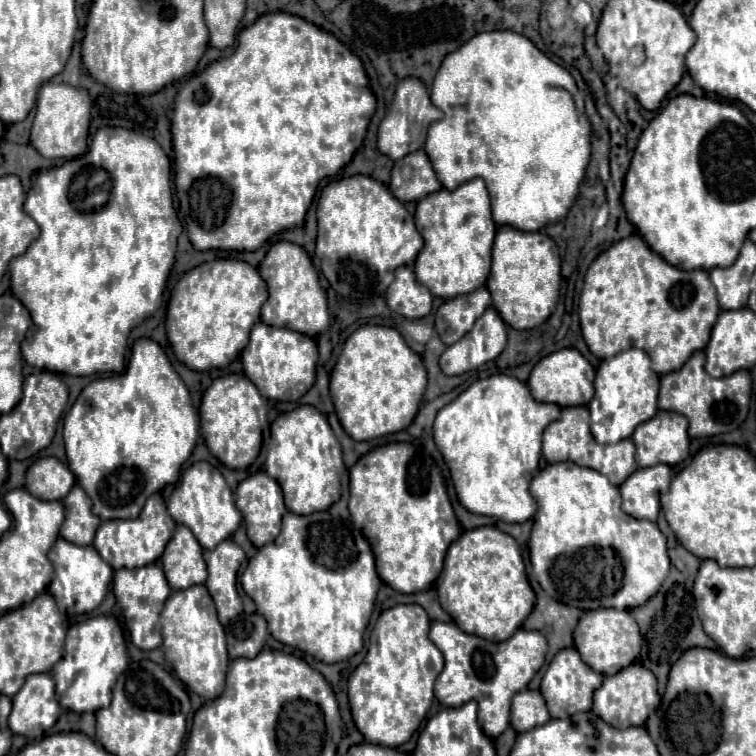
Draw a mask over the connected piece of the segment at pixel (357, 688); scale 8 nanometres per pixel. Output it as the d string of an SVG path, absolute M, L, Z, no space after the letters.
M417 604L385 610L370 636L365 660L349 676L349 706L357 730L369 744L397 748L419 728L433 702L433 684L443 670L443 654L429 640L429 616Z

